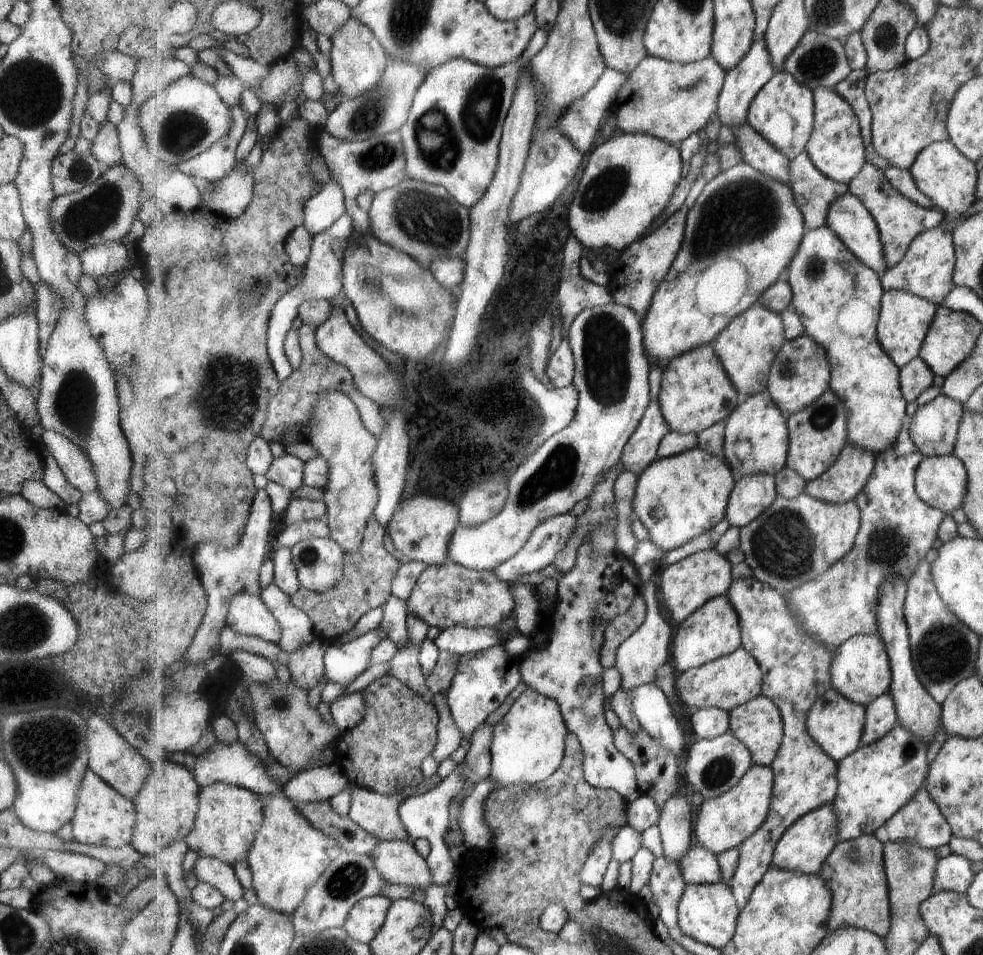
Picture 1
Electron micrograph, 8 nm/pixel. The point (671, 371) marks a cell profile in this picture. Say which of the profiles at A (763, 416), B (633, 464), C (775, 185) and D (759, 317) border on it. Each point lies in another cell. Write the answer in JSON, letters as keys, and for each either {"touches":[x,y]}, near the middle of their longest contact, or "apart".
{"A":{"touches":[734,409]},"B":{"touches":[662,414]},"C":{"touches":[684,353]},"D":{"touches":[726,372]}}

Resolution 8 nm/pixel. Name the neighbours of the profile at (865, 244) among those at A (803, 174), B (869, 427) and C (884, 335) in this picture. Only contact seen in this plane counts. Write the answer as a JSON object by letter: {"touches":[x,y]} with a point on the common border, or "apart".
{"A":{"touches":[830,205]},"B":{"touches":[852,251]},"C":"apart"}

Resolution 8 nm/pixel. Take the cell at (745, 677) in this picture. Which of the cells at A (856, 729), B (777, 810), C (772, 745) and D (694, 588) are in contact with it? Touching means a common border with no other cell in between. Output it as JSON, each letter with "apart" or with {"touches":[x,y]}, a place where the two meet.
{"A":"apart","B":{"touches":[759,665]},"C":{"touches":[745,702]},"D":"apart"}

